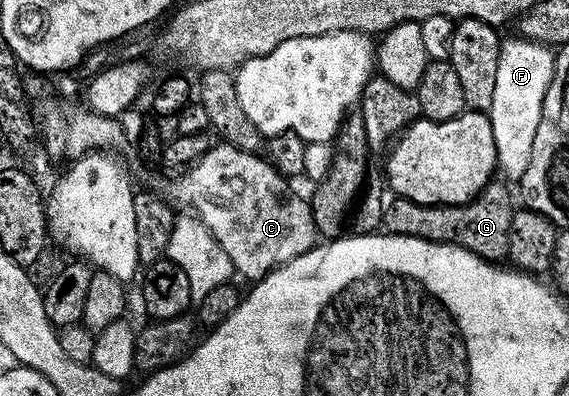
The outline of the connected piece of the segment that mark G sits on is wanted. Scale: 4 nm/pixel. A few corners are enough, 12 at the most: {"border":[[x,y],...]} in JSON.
{"border":[[506,182],[472,202],[398,197],[383,209],[389,235],[450,241],[506,260],[516,213]]}

